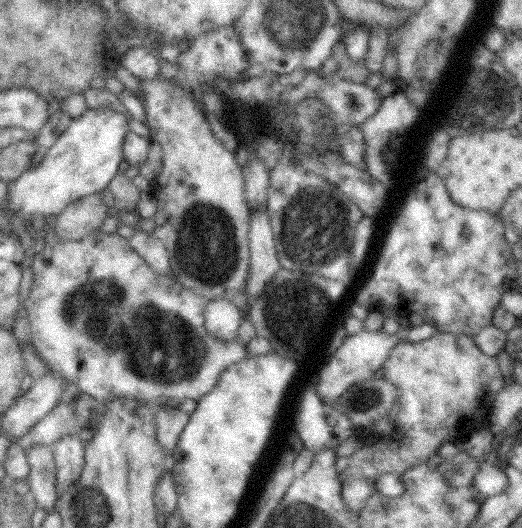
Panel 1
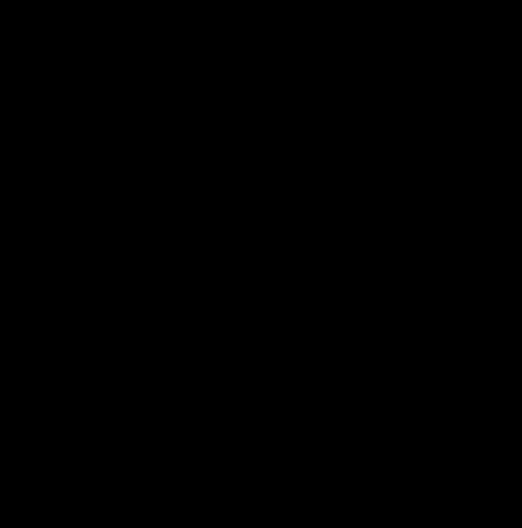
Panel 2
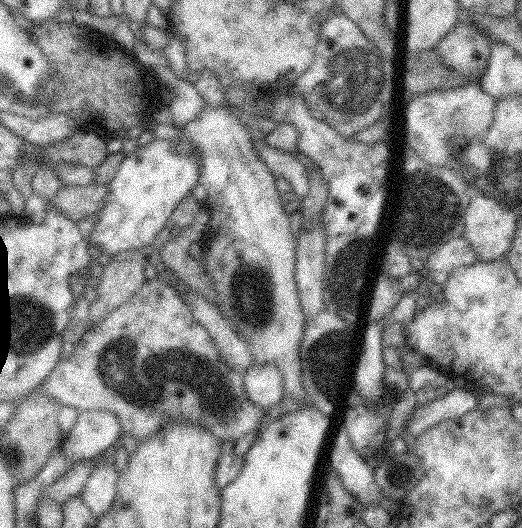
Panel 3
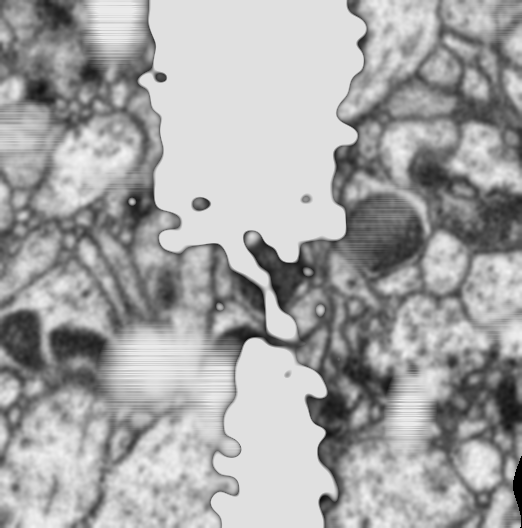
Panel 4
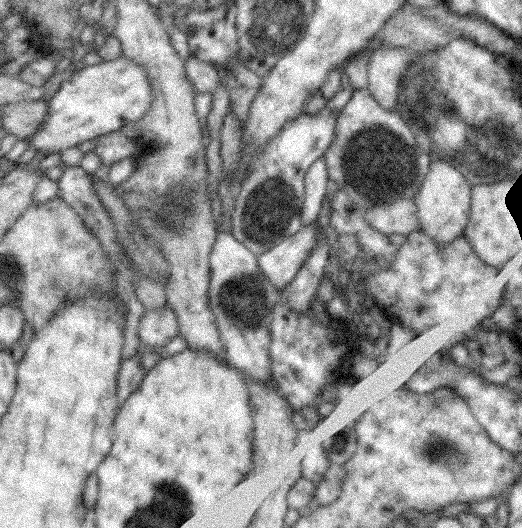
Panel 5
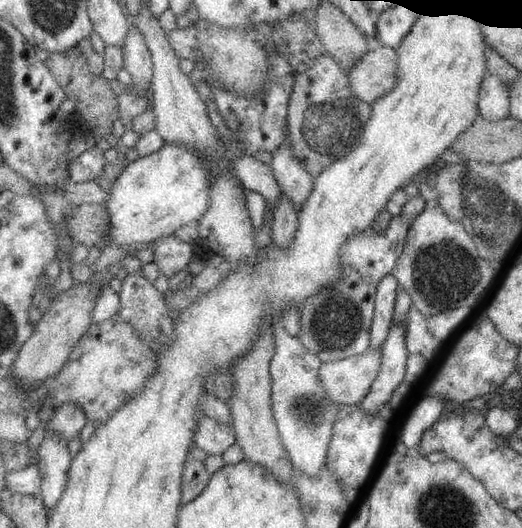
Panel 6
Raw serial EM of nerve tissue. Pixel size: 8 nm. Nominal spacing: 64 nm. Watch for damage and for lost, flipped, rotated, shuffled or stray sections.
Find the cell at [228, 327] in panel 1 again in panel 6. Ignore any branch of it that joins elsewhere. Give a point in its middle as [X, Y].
[215, 439]

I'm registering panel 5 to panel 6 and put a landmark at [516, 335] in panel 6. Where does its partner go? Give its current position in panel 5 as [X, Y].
[495, 256]

